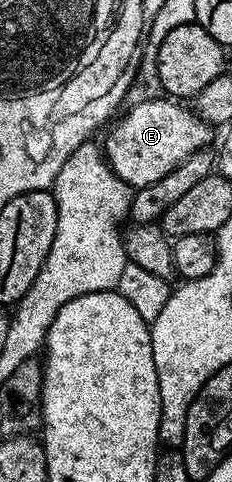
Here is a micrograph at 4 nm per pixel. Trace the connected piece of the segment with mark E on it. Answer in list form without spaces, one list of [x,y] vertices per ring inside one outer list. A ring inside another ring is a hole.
[[[155,98],[145,100],[139,104],[131,103],[125,109],[126,117],[115,126],[110,132],[110,152],[108,148],[108,163],[110,169],[115,172],[125,184],[129,184],[131,189],[137,190],[144,186],[152,186],[152,182],[160,182],[164,174],[172,174],[180,162],[184,162],[188,157],[196,154],[202,148],[210,148],[215,129],[203,116],[198,115],[193,107],[184,105],[174,98]]]

